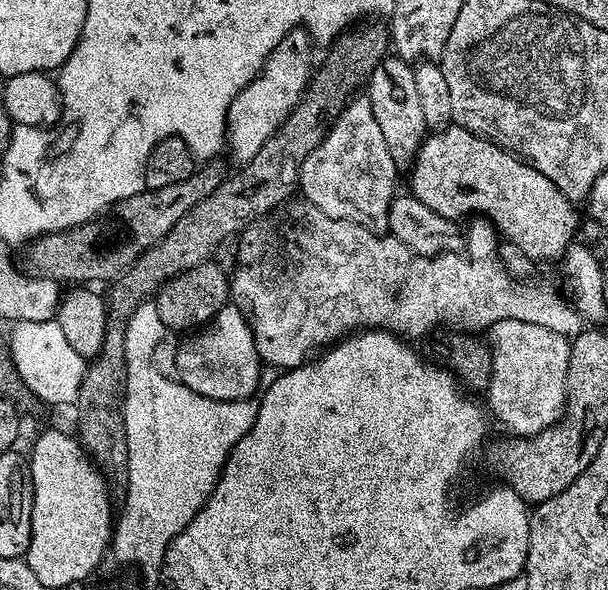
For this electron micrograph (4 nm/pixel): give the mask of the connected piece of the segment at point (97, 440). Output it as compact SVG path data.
M364 20L359 24L339 34L336 41L331 43L328 55L324 58L324 63L315 67L314 73L304 90L304 94L295 103L296 111L285 117L283 125L254 156L254 160L243 163L240 170L233 178L225 177L220 183L220 187L210 196L203 198L162 240L158 240L156 246L152 246L142 256L138 256L135 262L111 283L112 291L106 294L106 303L108 307L108 327L106 328L106 340L102 340L102 348L96 358L87 363L84 375L80 381L80 387L76 389L74 399L74 411L76 410L76 430L78 441L91 458L97 470L104 476L109 491L113 495L122 496L128 491L128 474L127 474L127 440L126 424L124 423L124 385L126 384L126 330L128 318L135 312L137 306L142 302L149 301L155 295L156 291L172 278L175 274L181 274L184 270L194 268L198 264L209 261L213 257L212 253L227 240L228 237L239 235L254 220L263 218L264 215L276 209L277 206L284 205L297 193L298 183L300 181L300 169L310 152L318 148L318 144L328 134L328 129L332 127L341 112L347 108L348 103L352 101L354 95L367 83L368 78L378 68L378 64L383 58L389 57L390 54L390 30L387 25L384 26L380 20Z

